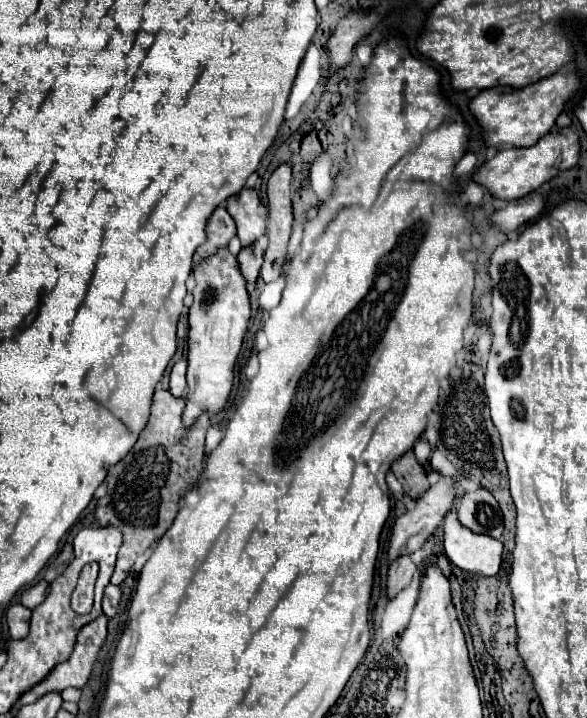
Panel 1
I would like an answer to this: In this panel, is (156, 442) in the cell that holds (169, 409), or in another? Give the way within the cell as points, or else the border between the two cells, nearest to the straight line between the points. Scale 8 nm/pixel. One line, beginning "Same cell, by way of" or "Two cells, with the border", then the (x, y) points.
Same cell, by way of (158, 426)

